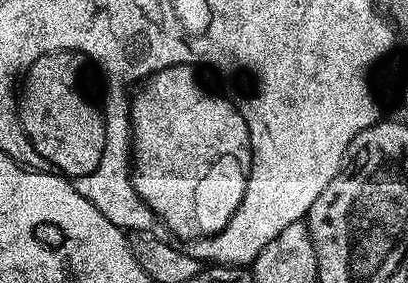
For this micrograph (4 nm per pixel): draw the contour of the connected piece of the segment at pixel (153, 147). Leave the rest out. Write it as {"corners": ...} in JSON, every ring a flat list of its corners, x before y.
{"corners":[[173,65,152,74,139,88,143,89,133,94,130,107,134,189,179,242,211,237,228,224,244,199,250,167,248,123,231,100,216,97,198,85,194,73,189,65]]}

